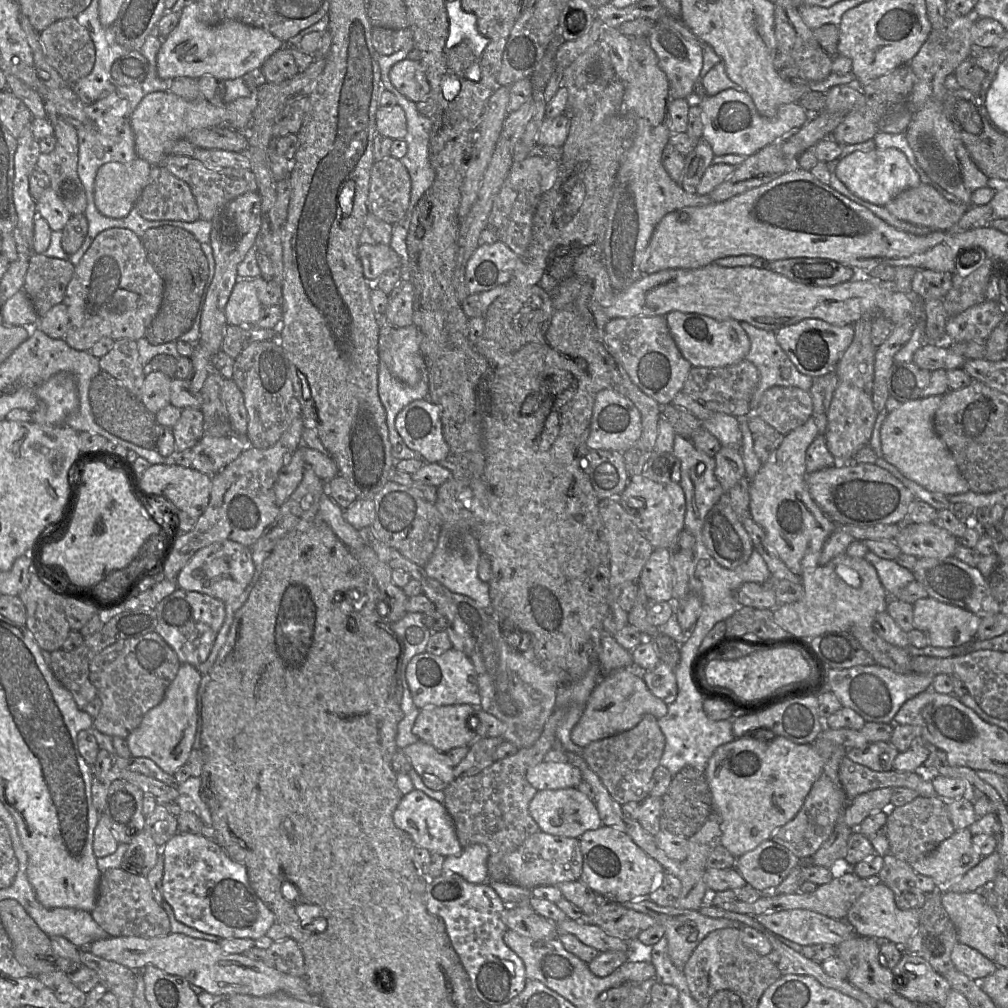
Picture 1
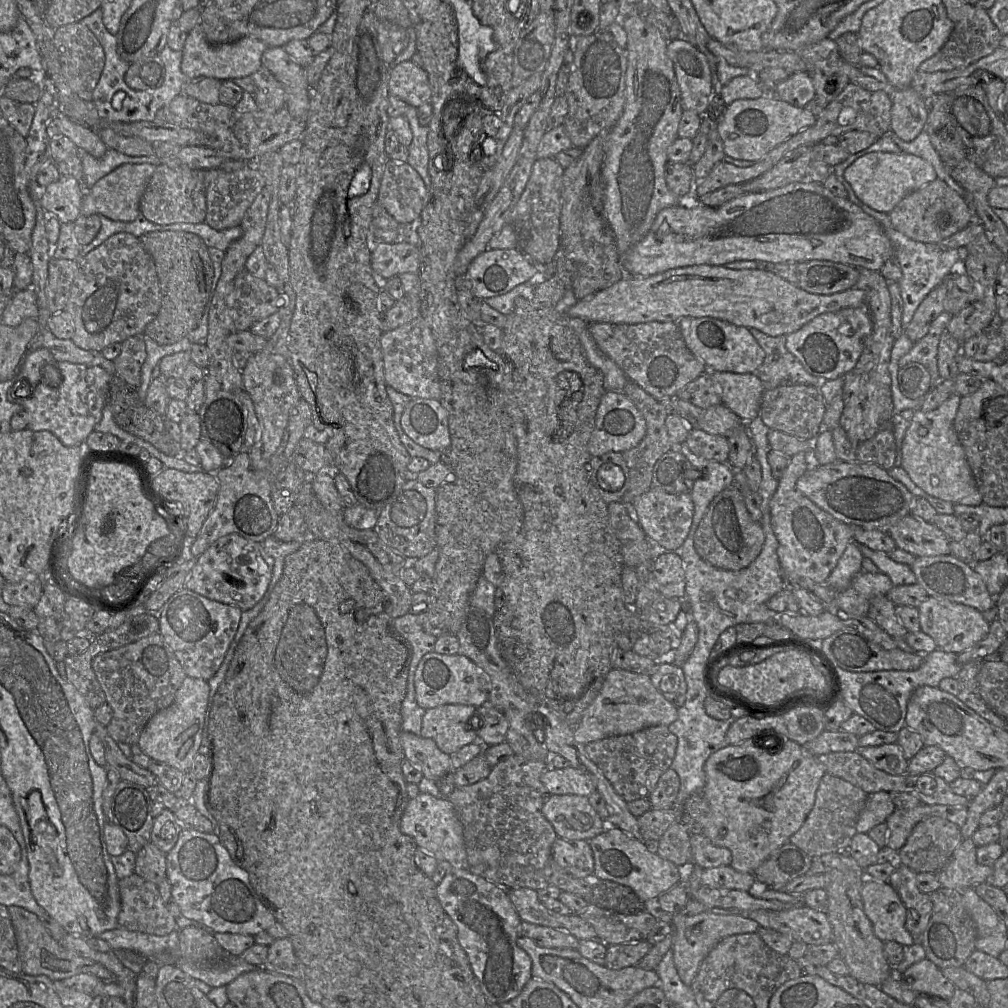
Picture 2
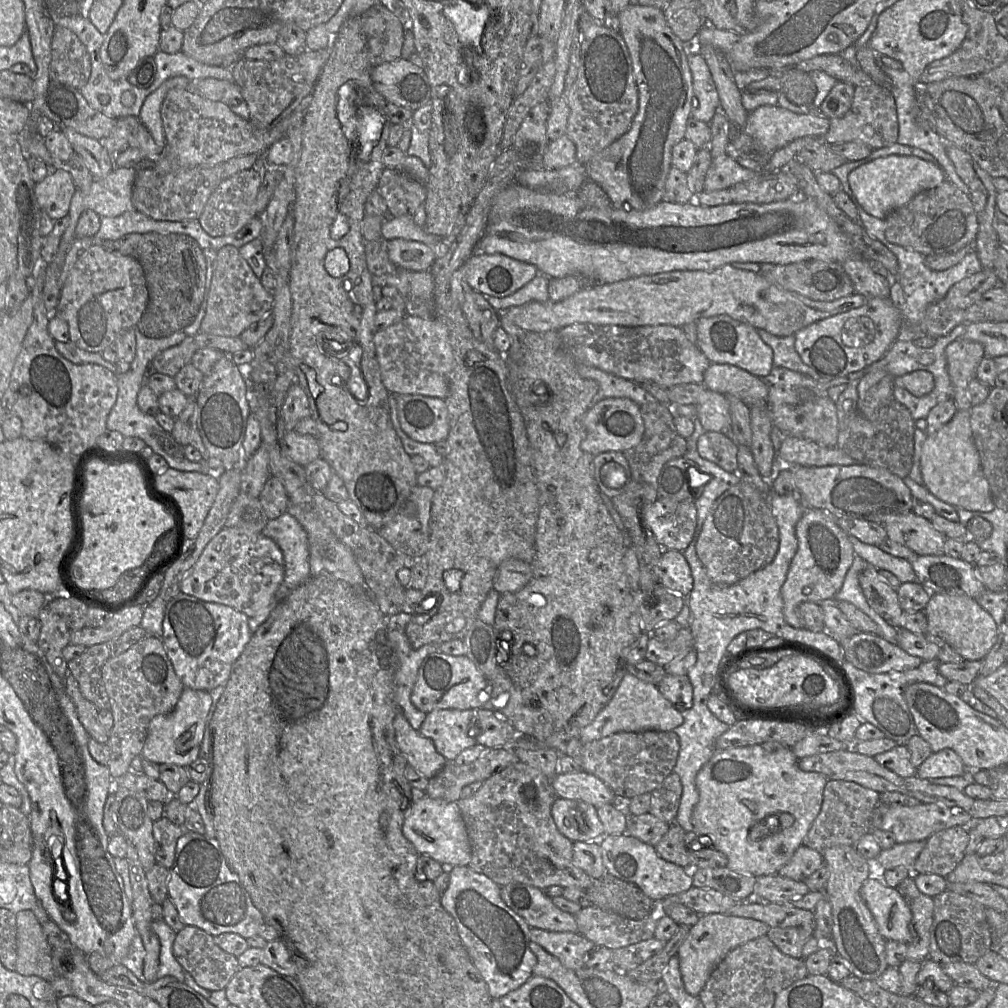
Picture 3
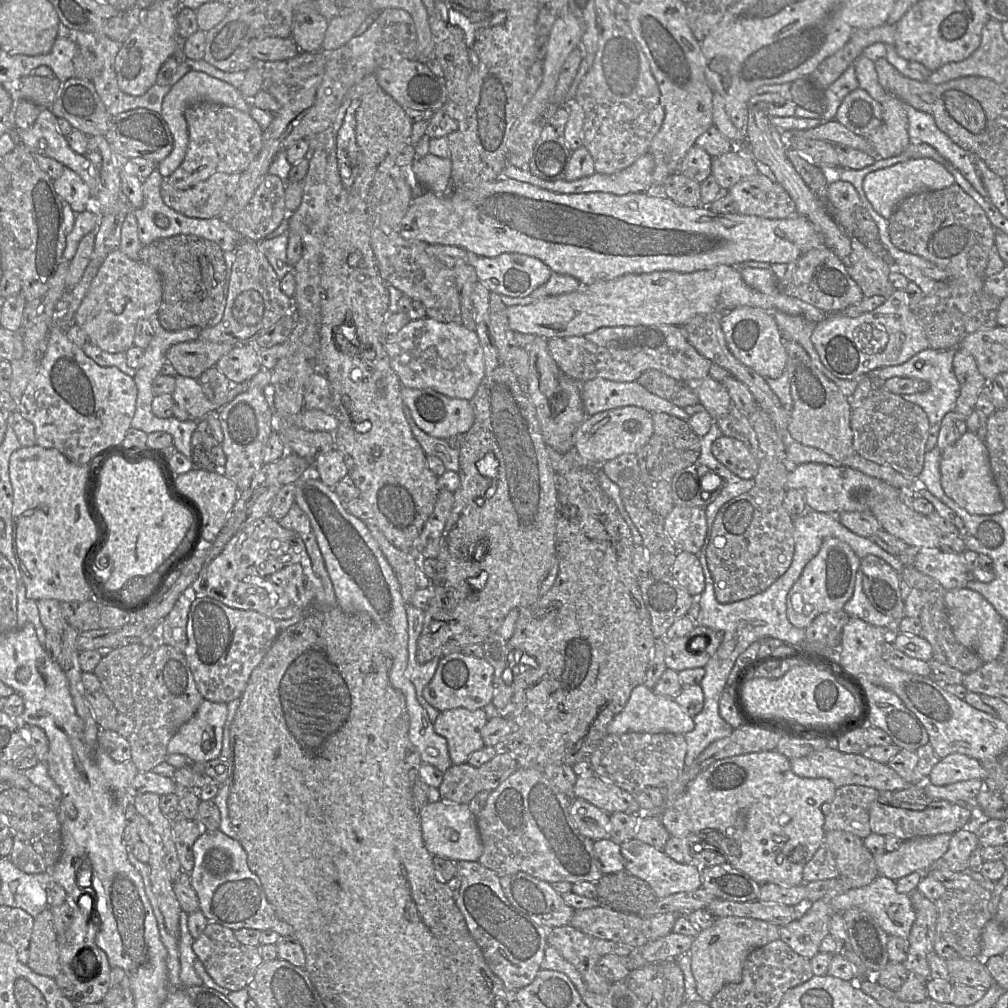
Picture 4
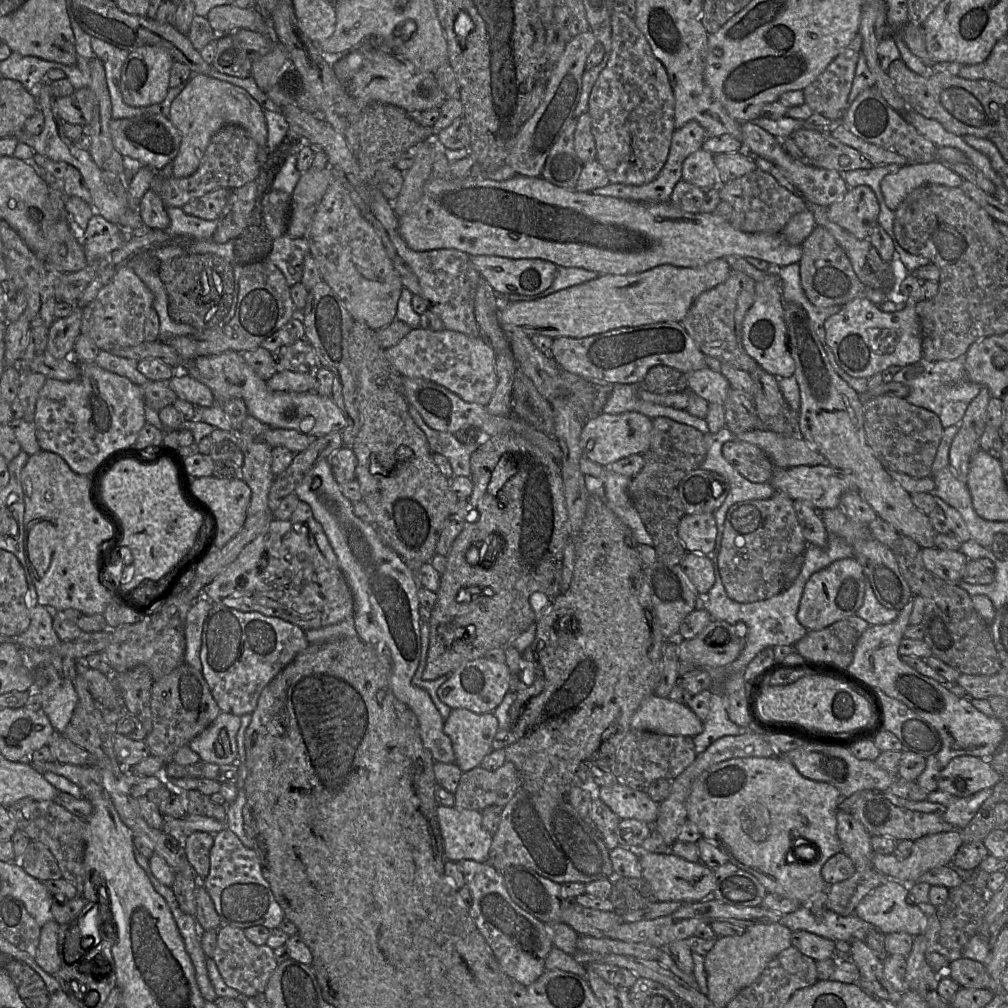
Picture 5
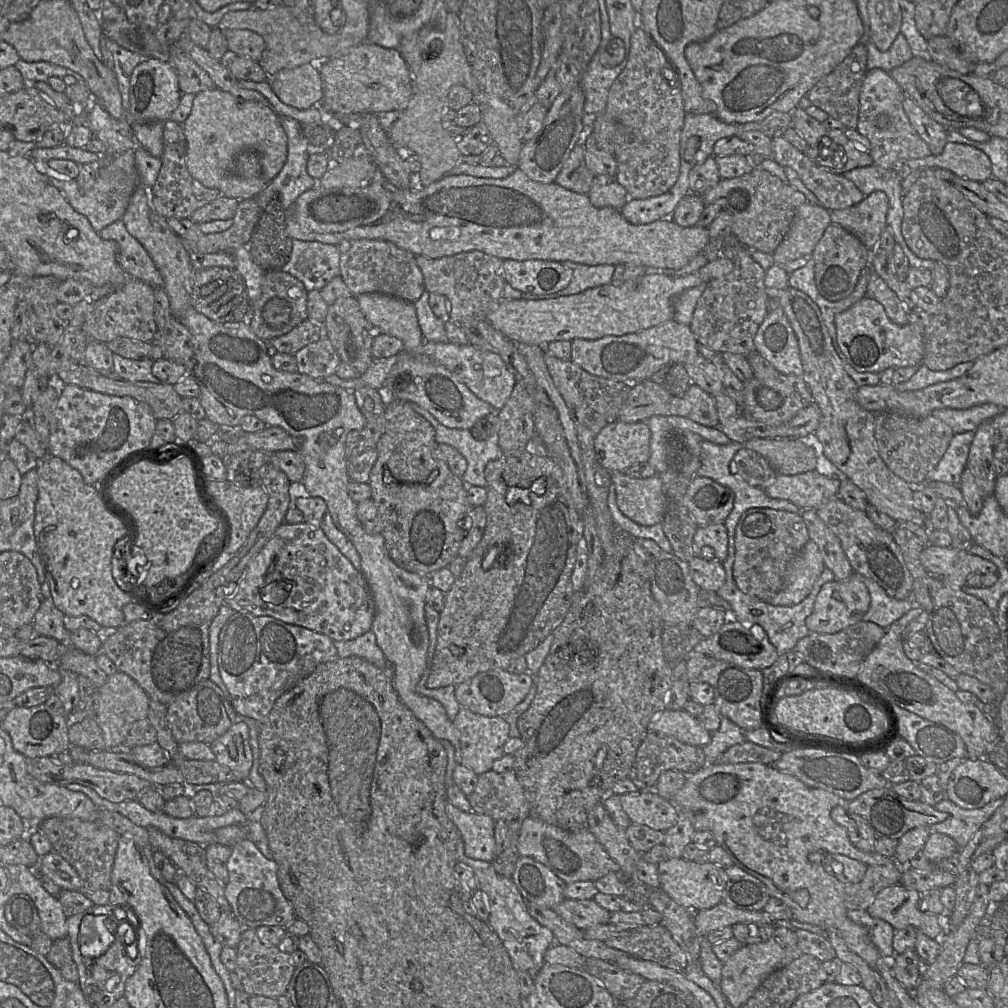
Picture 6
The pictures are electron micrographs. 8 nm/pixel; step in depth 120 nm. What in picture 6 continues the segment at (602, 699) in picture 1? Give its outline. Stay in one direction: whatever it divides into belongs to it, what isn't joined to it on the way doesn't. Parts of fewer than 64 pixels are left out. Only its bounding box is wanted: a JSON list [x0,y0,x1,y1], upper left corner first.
[648,709,711,748]

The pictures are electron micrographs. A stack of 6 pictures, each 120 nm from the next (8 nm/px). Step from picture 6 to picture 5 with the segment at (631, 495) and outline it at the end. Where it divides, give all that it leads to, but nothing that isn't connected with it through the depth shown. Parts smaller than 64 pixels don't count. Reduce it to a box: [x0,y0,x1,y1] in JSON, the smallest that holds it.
[580,457,631,506]

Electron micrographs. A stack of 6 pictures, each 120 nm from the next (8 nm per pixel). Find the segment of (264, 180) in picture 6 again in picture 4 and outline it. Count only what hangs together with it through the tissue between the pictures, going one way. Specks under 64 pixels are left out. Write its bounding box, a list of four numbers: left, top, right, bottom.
[156,71,251,179]

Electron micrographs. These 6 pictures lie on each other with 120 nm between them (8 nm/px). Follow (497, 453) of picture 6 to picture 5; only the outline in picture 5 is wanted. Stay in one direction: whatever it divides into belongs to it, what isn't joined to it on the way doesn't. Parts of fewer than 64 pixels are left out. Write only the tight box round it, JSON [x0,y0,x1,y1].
[408,404,478,477]

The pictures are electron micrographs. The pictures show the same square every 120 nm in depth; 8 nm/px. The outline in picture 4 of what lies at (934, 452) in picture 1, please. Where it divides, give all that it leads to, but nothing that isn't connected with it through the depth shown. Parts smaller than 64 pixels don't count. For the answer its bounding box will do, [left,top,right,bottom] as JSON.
[940,432,1006,515]

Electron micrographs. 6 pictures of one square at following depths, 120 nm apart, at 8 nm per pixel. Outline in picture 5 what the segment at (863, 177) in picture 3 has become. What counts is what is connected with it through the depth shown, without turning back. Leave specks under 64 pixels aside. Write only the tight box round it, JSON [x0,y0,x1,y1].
[881,161,962,211]

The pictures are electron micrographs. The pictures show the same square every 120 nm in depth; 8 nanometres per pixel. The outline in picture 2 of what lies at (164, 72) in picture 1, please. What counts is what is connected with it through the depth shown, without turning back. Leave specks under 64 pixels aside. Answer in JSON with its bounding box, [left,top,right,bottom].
[181,24,269,79]

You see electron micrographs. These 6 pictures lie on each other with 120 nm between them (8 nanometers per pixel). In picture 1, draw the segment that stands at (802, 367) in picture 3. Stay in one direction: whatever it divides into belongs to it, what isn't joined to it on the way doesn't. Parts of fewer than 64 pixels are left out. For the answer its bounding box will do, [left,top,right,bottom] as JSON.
[739,322,814,411]

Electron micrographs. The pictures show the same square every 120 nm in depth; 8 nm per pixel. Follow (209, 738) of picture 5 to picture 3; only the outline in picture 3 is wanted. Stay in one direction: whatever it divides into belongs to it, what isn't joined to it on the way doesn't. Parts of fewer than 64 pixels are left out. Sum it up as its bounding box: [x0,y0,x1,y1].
[141,688,213,767]

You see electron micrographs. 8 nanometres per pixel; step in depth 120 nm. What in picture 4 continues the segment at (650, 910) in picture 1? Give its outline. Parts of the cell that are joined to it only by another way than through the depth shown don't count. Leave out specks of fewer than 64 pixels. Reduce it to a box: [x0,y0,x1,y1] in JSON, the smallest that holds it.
[688,917,779,1003]

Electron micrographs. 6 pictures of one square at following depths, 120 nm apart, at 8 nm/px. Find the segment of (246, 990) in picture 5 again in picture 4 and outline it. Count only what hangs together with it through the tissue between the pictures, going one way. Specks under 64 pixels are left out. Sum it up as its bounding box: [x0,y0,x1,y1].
[192,923,264,991]

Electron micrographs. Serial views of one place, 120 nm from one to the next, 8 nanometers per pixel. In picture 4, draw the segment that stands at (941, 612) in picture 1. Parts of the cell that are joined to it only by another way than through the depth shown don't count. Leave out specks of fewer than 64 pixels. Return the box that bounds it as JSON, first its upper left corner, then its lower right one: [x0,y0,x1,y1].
[945,588,1007,663]

